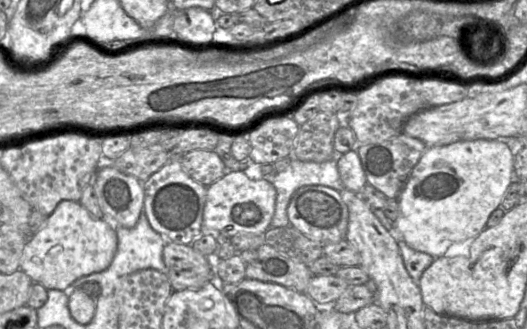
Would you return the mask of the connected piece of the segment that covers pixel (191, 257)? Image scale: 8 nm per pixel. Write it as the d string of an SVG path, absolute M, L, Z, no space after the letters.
M166 242L163 248L163 261L168 268L191 270L201 276L208 276L208 280L215 278L213 267L207 258L191 245Z

